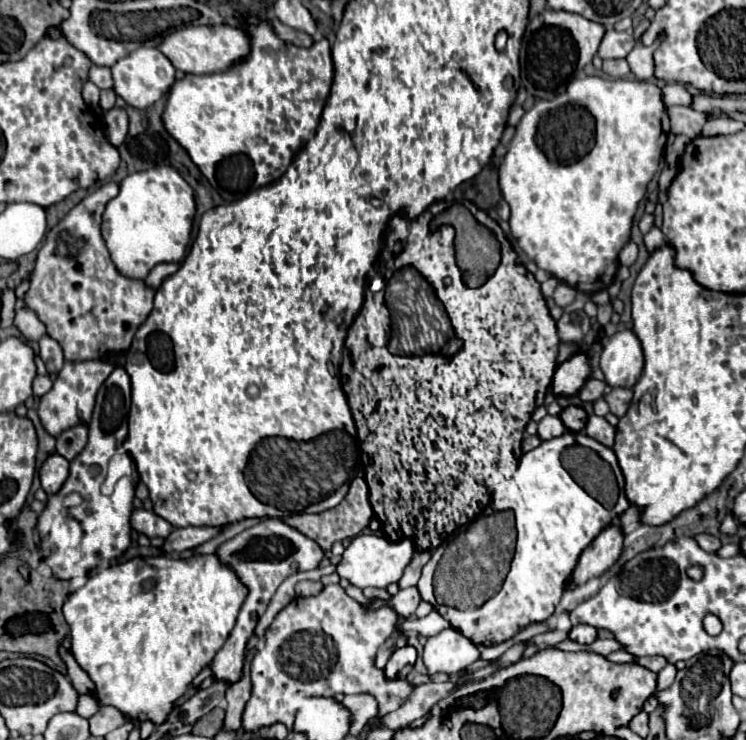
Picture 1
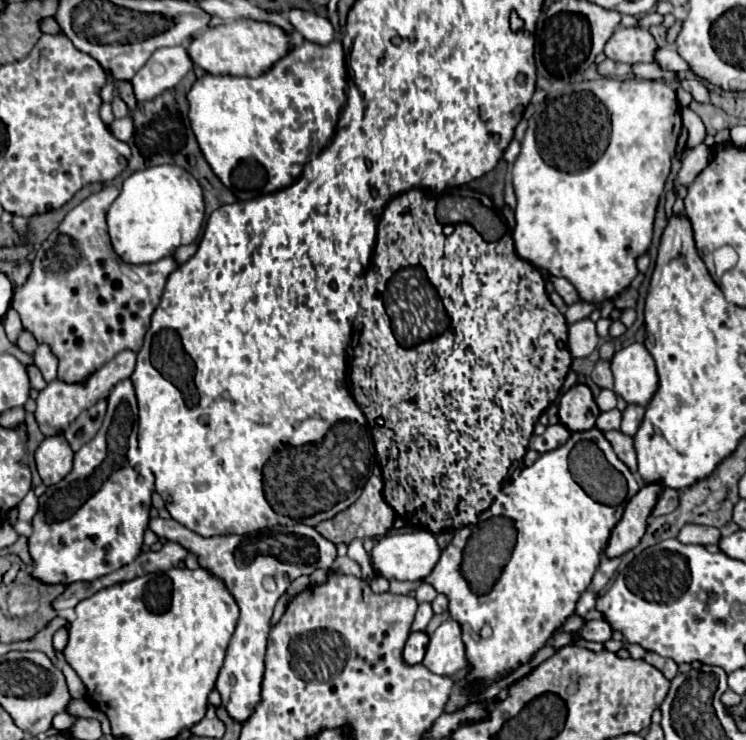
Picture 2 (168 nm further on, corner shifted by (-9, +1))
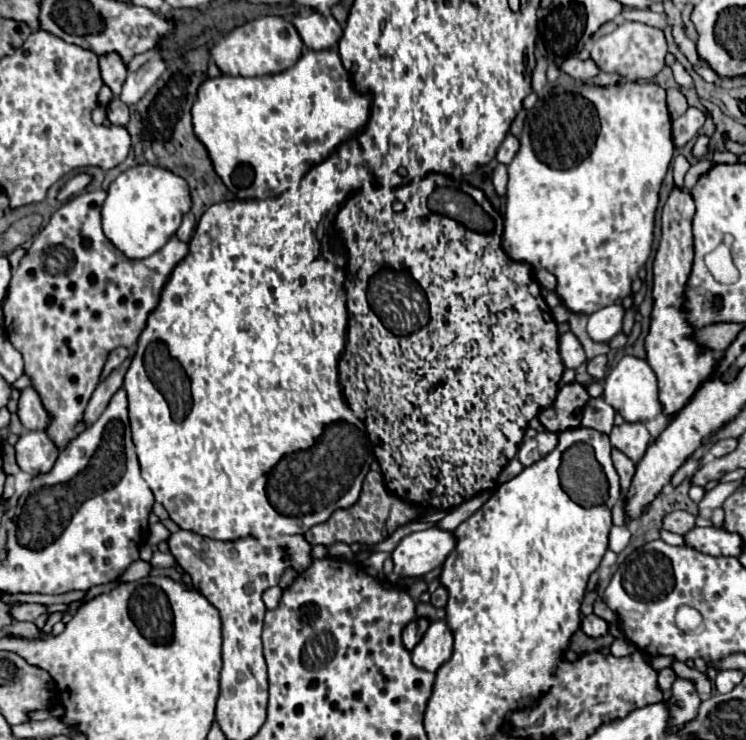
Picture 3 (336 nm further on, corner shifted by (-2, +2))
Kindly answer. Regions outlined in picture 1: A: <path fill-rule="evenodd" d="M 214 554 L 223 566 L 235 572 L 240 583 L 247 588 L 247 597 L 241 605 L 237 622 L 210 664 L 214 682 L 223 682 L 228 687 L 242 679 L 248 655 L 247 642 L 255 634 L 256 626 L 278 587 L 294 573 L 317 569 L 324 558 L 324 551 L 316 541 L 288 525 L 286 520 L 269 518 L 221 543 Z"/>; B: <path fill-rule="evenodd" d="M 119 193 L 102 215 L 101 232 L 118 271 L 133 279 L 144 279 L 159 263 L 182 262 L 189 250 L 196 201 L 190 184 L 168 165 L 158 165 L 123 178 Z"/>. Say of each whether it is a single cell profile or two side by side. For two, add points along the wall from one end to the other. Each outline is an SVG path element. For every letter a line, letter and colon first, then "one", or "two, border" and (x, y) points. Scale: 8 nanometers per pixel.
A: one
B: one

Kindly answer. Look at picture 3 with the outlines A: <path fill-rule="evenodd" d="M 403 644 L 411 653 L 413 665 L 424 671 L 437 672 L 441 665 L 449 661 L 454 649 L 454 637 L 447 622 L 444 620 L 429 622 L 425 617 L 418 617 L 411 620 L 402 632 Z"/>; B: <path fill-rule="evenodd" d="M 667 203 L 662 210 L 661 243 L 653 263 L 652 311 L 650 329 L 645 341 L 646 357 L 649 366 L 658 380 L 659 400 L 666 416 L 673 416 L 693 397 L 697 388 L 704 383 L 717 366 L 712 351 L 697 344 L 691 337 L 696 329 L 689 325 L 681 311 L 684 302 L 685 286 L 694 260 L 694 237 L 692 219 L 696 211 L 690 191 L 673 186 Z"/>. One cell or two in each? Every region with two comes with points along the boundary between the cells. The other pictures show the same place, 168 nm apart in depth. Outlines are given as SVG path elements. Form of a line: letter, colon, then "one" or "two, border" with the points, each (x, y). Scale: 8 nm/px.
A: two, border (430, 622), (421, 638), (410, 651)
B: one

